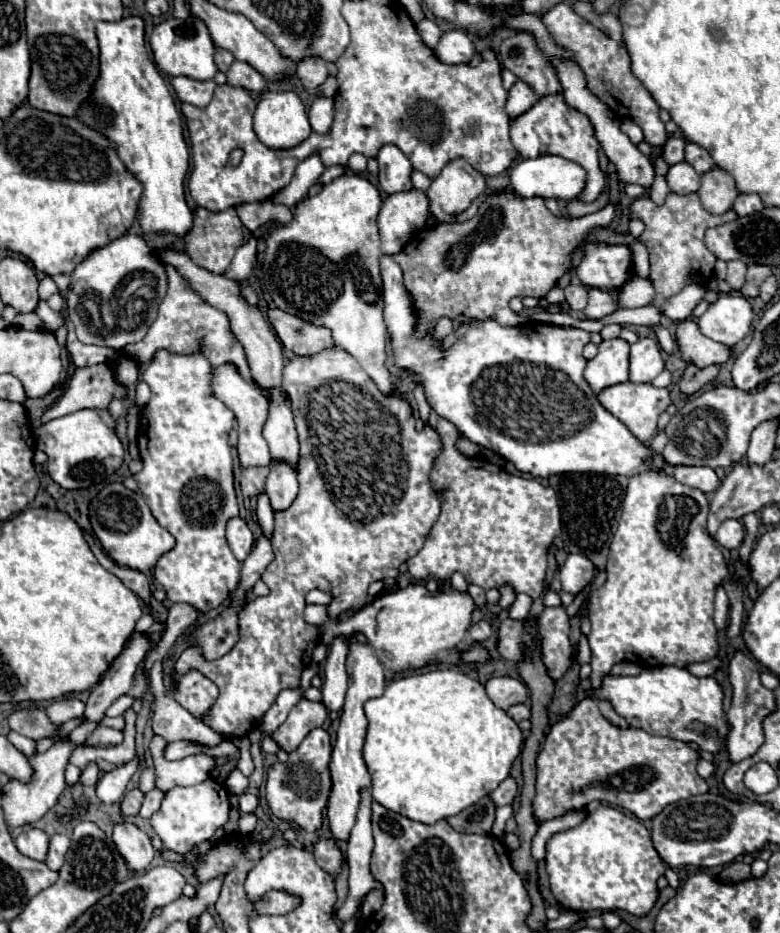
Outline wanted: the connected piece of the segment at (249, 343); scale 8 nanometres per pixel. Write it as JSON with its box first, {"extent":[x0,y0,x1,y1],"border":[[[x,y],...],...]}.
{"extent":[157,249,287,399],"border":[[[157,249],[157,255],[159,255],[159,259],[161,259],[163,265],[173,265],[181,273],[181,277],[189,283],[189,287],[201,295],[201,299],[205,303],[209,303],[215,309],[221,309],[229,317],[231,331],[237,337],[237,341],[241,343],[241,347],[245,349],[245,357],[247,357],[247,363],[249,363],[249,369],[251,369],[255,385],[263,393],[277,389],[287,399],[287,393],[281,387],[281,373],[283,373],[283,349],[281,349],[281,343],[279,343],[277,335],[273,333],[273,329],[269,327],[267,319],[263,317],[261,309],[257,305],[249,305],[245,301],[245,297],[241,295],[241,285],[237,281],[225,279],[223,275],[211,273],[207,269],[201,269],[199,265],[195,265],[189,259],[189,255],[181,253],[181,251],[175,251],[175,249]]]}

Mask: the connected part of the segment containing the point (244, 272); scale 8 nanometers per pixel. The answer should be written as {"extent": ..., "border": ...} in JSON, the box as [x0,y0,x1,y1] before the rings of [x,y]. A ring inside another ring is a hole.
{"extent":[225,237,257,281],"border":[[[251,237],[249,241],[245,241],[245,243],[239,247],[239,251],[235,253],[229,269],[225,271],[227,277],[237,279],[235,275],[241,275],[241,281],[249,279],[251,267],[253,267],[253,259],[255,259],[255,245],[257,245],[257,239]]]}

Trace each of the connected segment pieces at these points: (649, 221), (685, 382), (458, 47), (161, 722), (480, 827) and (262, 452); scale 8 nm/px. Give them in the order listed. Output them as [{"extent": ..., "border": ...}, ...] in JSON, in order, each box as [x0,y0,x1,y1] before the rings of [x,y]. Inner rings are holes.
[{"extent":[631,193,737,307],"border":[[[669,193],[663,205],[655,205],[649,197],[641,197],[631,205],[631,215],[645,223],[645,231],[641,235],[641,243],[649,249],[651,259],[651,283],[655,285],[655,301],[653,305],[661,307],[669,297],[679,293],[689,283],[707,283],[713,275],[715,255],[705,247],[703,233],[707,227],[715,227],[737,219],[735,211],[727,211],[725,215],[711,215],[699,203],[697,193],[691,195],[677,195]]]},{"extent":[679,365,719,395],"border":[[[689,365],[683,373],[683,379],[679,381],[679,389],[685,393],[685,395],[693,395],[697,393],[701,387],[705,387],[707,383],[715,381],[719,373],[719,367],[717,365],[709,365],[705,369],[697,369],[695,365]]]},{"extent":[435,29,475,63],"border":[[[461,29],[443,33],[435,47],[435,55],[443,63],[469,63],[475,53],[475,45],[469,35]]]},{"extent":[151,661,227,747],"border":[[[155,661],[151,671],[151,695],[155,699],[155,711],[153,711],[153,733],[165,737],[167,741],[201,741],[201,745],[215,747],[223,743],[227,737],[221,733],[215,733],[205,723],[197,721],[187,709],[177,705],[173,695],[167,691],[163,683],[163,661]]]},{"extent":[449,797,495,835],"border":[[[483,797],[477,805],[467,807],[459,815],[449,817],[449,825],[459,831],[459,833],[479,833],[479,835],[489,835],[493,821],[495,821],[495,805],[491,797]]]},{"extent":[213,363,271,467],"border":[[[225,363],[213,369],[213,393],[219,401],[223,401],[237,417],[238,443],[236,446],[239,453],[241,467],[267,467],[271,463],[269,447],[263,439],[263,425],[267,421],[267,399],[265,395],[247,379],[243,379],[233,363]]]}]

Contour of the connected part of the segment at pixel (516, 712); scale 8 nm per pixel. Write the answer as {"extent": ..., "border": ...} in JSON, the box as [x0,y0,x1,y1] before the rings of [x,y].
{"extent":[507,705,531,723],"border":[[[513,705],[513,707],[507,711],[507,715],[509,715],[515,723],[519,723],[519,721],[523,721],[523,719],[529,719],[529,717],[531,717],[531,711],[529,711],[527,705]]]}

